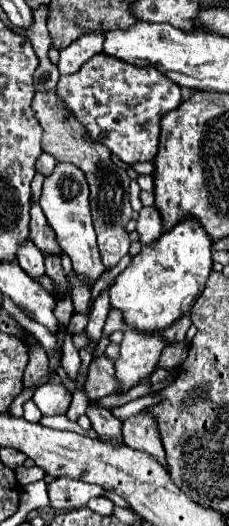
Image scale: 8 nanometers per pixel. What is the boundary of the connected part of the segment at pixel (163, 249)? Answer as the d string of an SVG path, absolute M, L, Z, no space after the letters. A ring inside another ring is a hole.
M186 218L172 230L164 232L152 246L144 246L142 252L132 258L130 266L114 278L108 288L110 308L122 312L126 326L136 332L160 332L170 328L190 310L194 300L200 296L210 270L212 238L194 218Z

